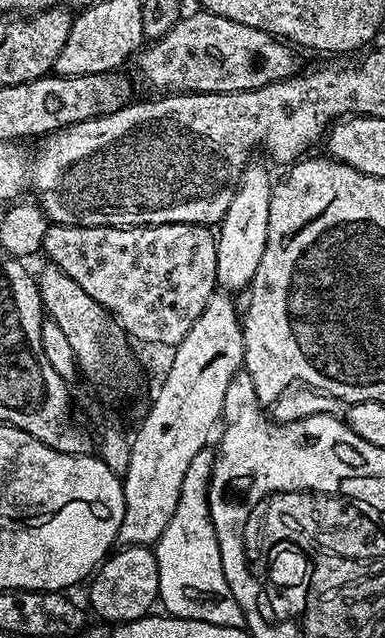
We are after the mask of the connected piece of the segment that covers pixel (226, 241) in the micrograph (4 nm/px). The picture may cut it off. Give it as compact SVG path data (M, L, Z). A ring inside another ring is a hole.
M250 163L242 171L241 179L233 190L233 197L227 206L227 212L222 218L217 237L217 282L226 293L236 293L236 288L248 289L255 278L255 270L259 268L259 258L263 256L265 243L267 242L267 218L269 217L269 193L271 191L271 179L269 172L259 165Z

